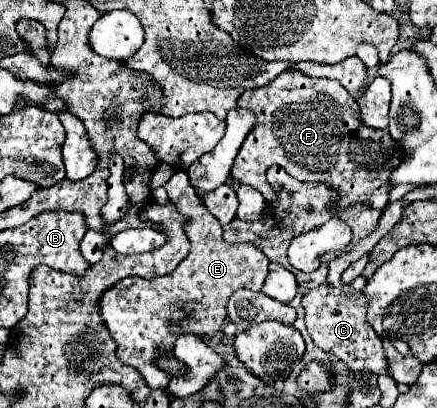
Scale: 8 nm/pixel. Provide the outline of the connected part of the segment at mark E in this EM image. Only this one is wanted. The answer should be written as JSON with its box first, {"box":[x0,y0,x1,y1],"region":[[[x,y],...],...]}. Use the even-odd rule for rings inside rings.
{"box":[99,170,269,388],"region":[[[177,170],[165,184],[169,202],[175,204],[177,212],[185,218],[185,234],[191,242],[189,254],[181,264],[163,278],[125,278],[115,290],[107,290],[101,296],[99,310],[105,326],[109,328],[113,340],[117,342],[117,354],[123,364],[129,364],[143,374],[149,388],[167,388],[171,376],[155,366],[155,360],[163,352],[173,352],[175,336],[171,336],[171,324],[179,324],[183,332],[193,334],[207,342],[213,338],[227,318],[227,300],[239,288],[259,292],[267,276],[269,260],[267,256],[251,246],[233,246],[223,240],[221,224],[207,208],[201,204],[195,188],[189,184],[185,170]]]}

